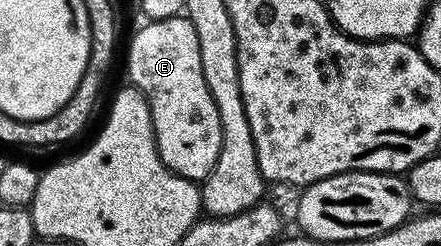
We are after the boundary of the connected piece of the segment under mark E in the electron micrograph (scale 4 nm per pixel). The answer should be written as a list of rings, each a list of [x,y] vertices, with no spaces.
[[[184,17],[154,19],[129,43],[129,79],[147,101],[157,152],[175,174],[184,179],[204,181],[215,169],[221,148],[219,109],[211,101],[207,81],[203,81],[203,65],[199,65],[199,49],[195,41],[195,25]]]

